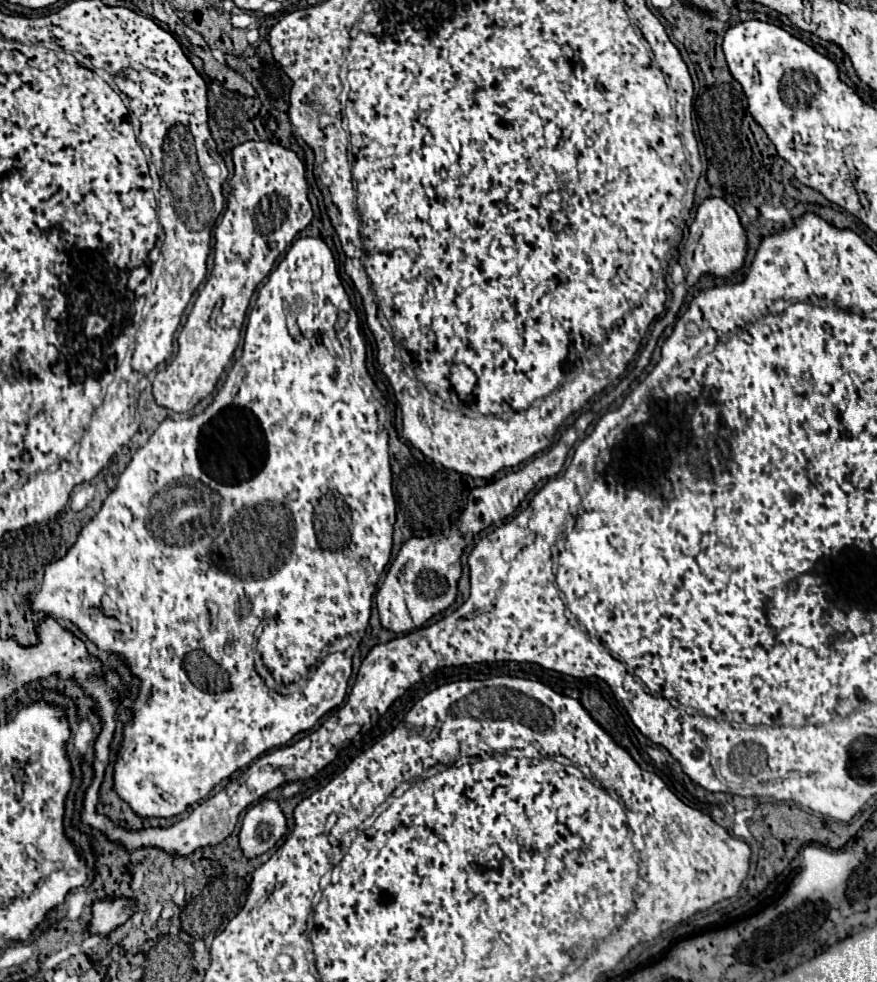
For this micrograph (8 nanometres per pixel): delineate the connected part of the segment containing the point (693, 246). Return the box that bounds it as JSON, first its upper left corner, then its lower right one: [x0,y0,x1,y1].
[680,197,748,285]

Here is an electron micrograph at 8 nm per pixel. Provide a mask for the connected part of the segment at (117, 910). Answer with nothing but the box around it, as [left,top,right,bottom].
[90,899,132,935]

